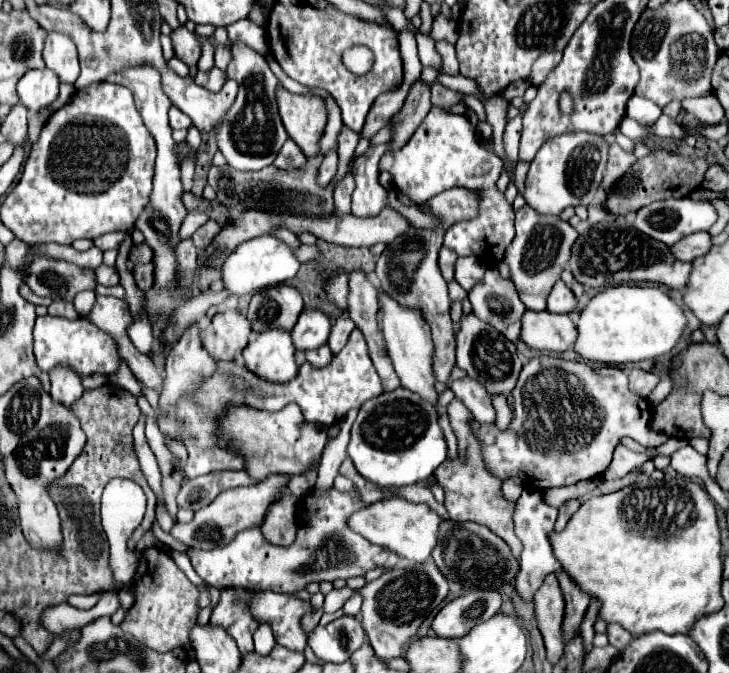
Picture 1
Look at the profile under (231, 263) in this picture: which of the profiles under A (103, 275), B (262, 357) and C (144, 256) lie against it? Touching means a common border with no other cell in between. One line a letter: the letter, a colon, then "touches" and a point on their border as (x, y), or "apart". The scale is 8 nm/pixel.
A: apart
B: apart
C: apart

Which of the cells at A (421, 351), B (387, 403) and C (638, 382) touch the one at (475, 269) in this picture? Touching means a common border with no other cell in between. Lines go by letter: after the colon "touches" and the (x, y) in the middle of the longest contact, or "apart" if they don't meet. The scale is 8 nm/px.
A: apart
B: apart
C: apart

